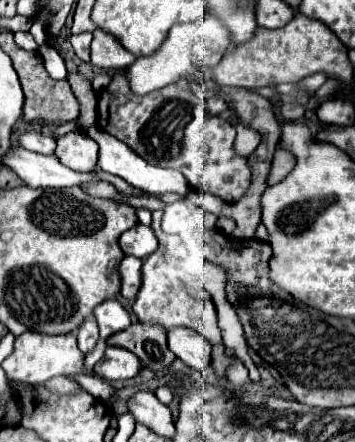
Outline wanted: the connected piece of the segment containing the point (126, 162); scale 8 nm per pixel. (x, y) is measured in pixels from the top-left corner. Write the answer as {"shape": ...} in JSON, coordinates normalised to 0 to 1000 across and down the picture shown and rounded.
{"shape":[[[214,287],[220,296],[242,296],[276,328],[282,328],[282,346],[287,346],[287,373],[276,373],[282,382],[304,387],[304,391],[321,391],[332,400],[344,400],[349,410],[361,410],[366,419],[411,432],[411,437],[428,437],[428,441],[451,441],[451,437],[501,437],[501,441],[524,441],[535,432],[518,396],[507,387],[490,387],[490,382],[462,382],[462,378],[439,378],[439,373],[423,373],[411,369],[389,346],[377,346],[366,333],[355,333],[355,324],[344,324],[338,314],[321,314],[321,305],[304,305],[299,296],[287,296],[282,287]]]}

